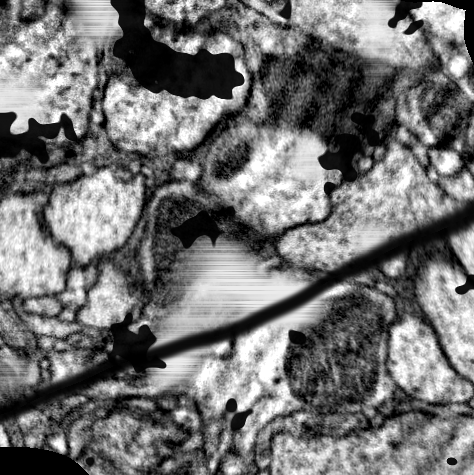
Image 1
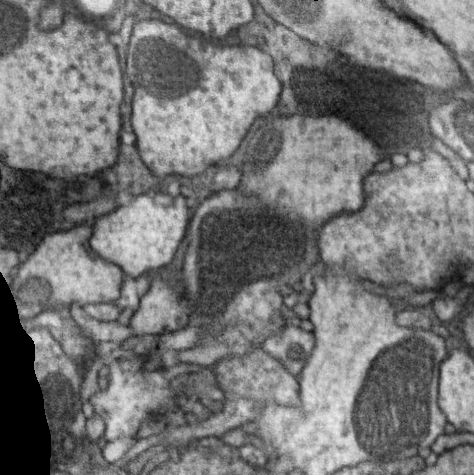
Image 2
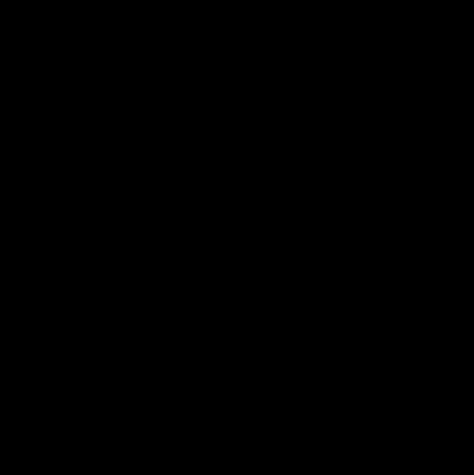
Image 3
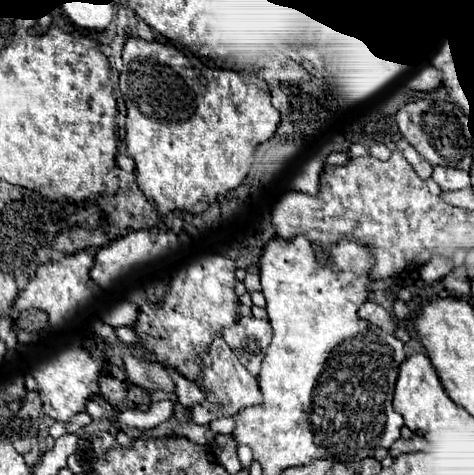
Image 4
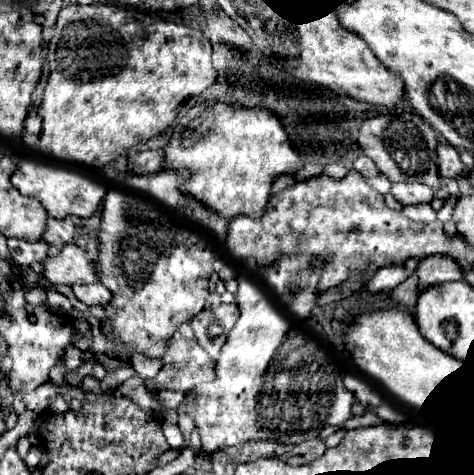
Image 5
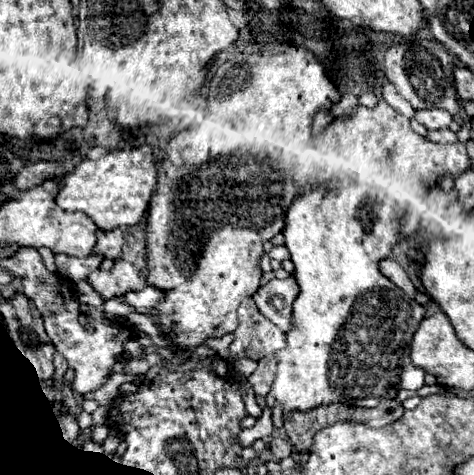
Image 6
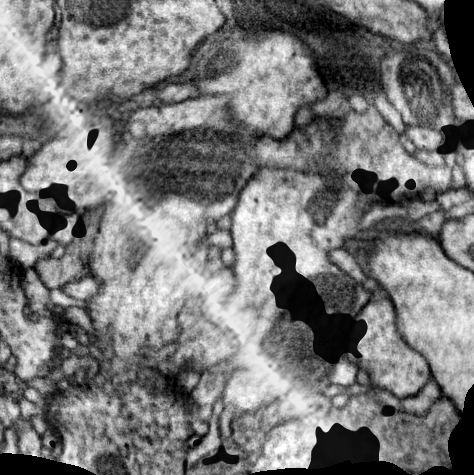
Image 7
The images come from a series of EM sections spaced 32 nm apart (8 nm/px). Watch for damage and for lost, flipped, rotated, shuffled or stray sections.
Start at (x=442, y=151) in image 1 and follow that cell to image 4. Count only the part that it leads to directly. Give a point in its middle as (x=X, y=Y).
(x=446, y=178)

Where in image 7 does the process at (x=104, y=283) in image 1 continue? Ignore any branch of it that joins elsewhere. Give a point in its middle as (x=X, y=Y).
(x=55, y=274)

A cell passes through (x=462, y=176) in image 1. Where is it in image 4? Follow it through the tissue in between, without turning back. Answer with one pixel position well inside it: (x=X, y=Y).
(x=465, y=199)

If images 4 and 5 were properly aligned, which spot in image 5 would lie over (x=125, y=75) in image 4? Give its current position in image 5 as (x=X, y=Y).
(x=56, y=42)

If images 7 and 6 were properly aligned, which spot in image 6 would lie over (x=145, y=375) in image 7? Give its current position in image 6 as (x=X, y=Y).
(x=207, y=362)

